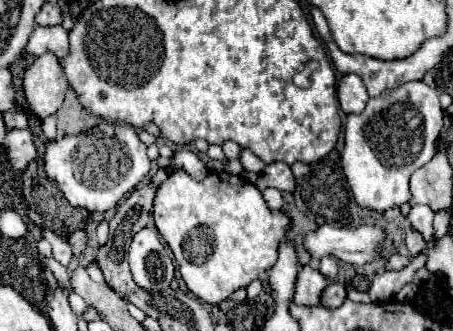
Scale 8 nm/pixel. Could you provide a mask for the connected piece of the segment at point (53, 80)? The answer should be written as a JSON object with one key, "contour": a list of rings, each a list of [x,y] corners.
{"contour":[[[47,52],[25,70],[23,92],[29,108],[37,118],[47,118],[59,110],[67,92],[65,76],[61,72],[61,64],[57,56]]]}

